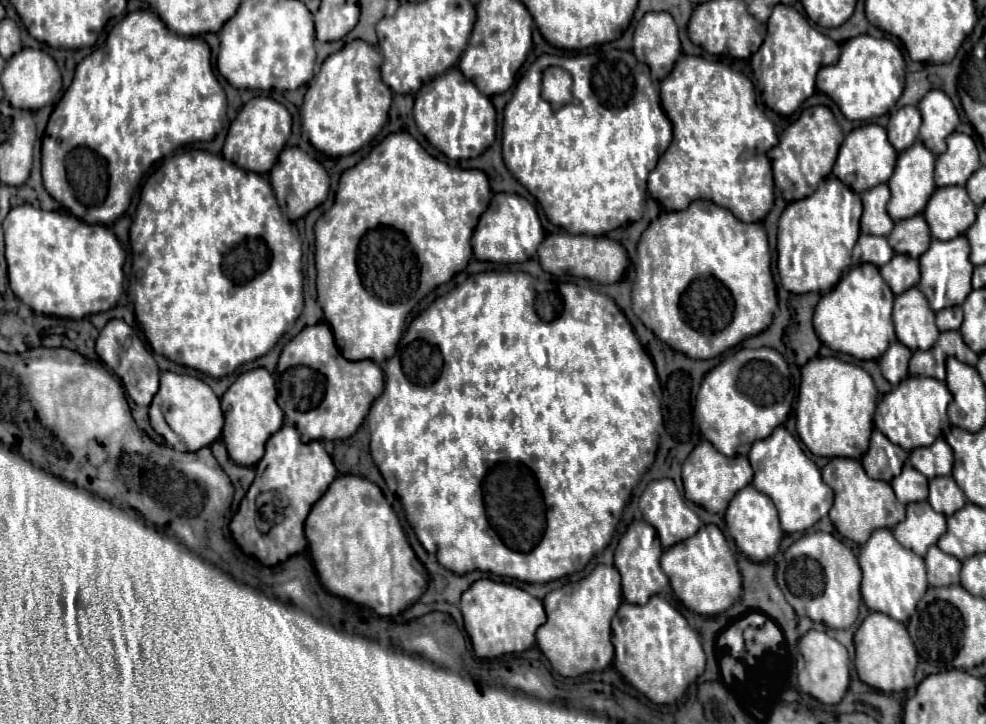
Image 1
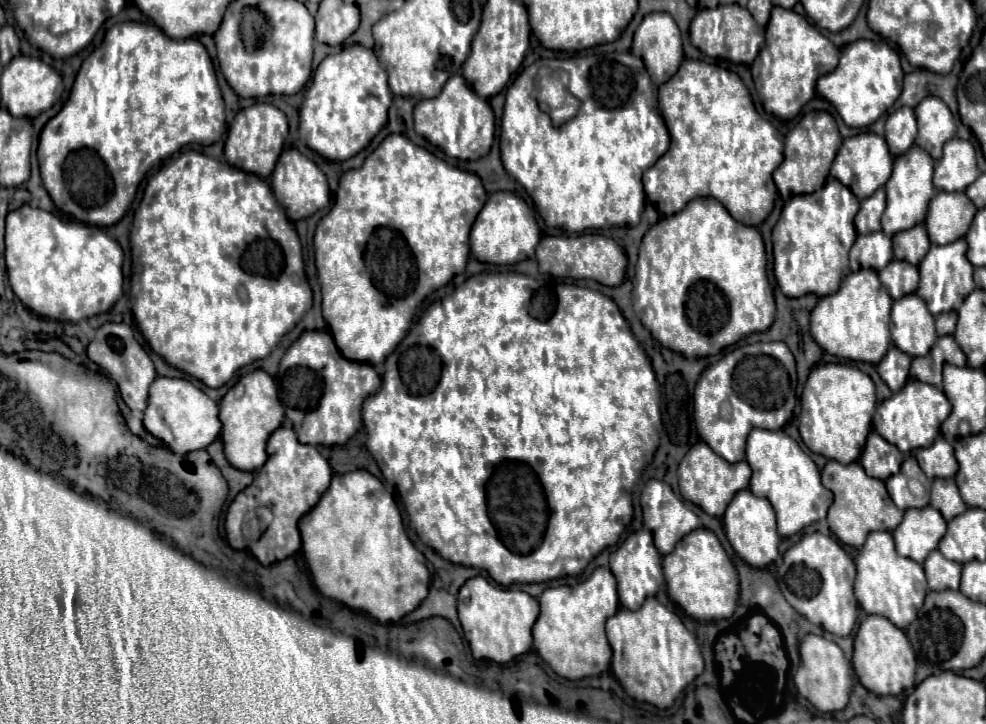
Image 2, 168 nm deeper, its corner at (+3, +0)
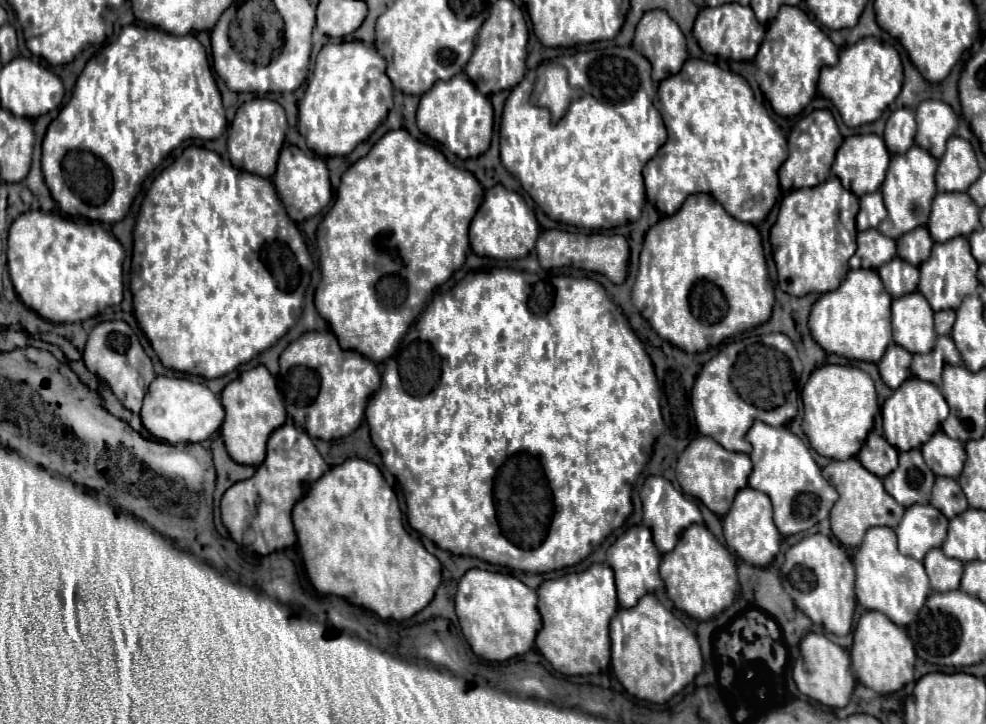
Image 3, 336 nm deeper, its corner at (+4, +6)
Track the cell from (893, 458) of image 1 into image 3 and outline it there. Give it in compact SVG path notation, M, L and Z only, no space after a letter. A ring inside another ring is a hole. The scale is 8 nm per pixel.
M871 431L863 449L859 451L857 459L861 461L861 465L867 471L875 473L877 477L885 477L887 473L891 473L897 468L898 456L898 450L893 445L889 445L885 437Z

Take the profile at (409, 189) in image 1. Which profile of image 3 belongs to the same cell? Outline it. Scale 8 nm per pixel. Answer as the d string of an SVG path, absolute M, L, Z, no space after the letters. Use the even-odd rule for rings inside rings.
M397 129L397 131L387 131L373 147L371 151L361 157L357 163L353 163L343 175L341 175L341 185L337 189L337 199L333 203L333 207L327 211L327 215L323 217L323 221L317 227L317 239L319 239L319 249L321 249L321 257L319 257L319 265L321 265L321 285L315 293L315 307L319 311L319 315L331 325L339 345L343 349L351 349L361 353L363 357L381 363L387 357L393 355L397 343L401 341L401 337L407 333L409 325L419 317L423 303L427 299L427 295L441 283L445 283L463 263L465 263L465 255L469 251L469 239L467 239L467 231L469 231L469 223L477 211L477 207L483 201L483 189L479 185L479 181L475 179L473 173L465 171L465 169L457 169L455 165L451 165L445 155L441 151L437 151L431 145L425 145L417 139L413 139L405 129Z

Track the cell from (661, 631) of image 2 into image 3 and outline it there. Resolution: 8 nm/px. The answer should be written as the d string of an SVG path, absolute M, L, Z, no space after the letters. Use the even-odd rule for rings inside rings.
M651 593L641 597L635 607L617 611L609 625L609 637L613 673L637 699L665 703L689 685L703 667L697 637Z

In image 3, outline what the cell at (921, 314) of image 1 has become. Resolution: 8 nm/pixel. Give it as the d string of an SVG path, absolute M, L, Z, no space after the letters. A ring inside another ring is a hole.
M913 291L893 299L891 311L893 341L903 345L909 353L929 353L937 333L933 329L933 311L927 299L919 291Z

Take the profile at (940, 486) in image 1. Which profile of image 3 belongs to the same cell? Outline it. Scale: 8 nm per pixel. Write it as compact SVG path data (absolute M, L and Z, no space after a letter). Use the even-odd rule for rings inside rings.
M937 477L933 485L931 505L935 505L947 519L951 519L959 515L963 509L967 509L967 499L963 497L963 491L955 479Z

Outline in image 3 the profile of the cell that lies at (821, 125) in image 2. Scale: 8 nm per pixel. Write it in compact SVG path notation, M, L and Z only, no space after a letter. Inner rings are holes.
M815 109L811 115L799 119L789 133L789 157L779 169L779 181L783 191L815 187L823 183L831 171L831 163L841 145L843 137L837 129L837 123L827 109Z

